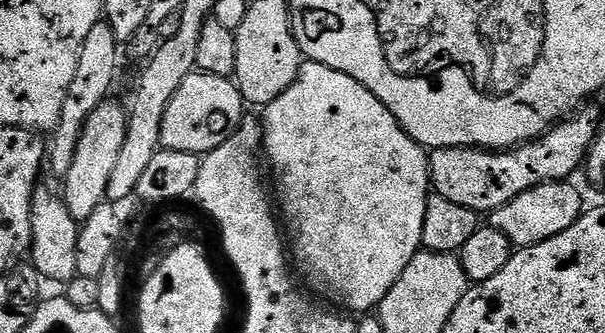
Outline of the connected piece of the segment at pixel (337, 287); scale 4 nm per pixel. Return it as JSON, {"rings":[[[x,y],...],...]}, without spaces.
{"rings":[[[304,62],[303,66],[299,68],[293,85],[289,85],[289,89],[285,89],[285,93],[281,93],[281,97],[277,97],[273,102],[267,104],[262,112],[261,122],[263,124],[262,150],[265,155],[267,151],[267,159],[271,162],[276,177],[279,178],[279,195],[283,198],[284,216],[282,215],[282,218],[285,223],[285,218],[287,218],[287,223],[291,226],[291,235],[295,238],[295,255],[299,258],[300,265],[309,274],[316,275],[320,285],[337,302],[344,303],[348,307],[348,309],[346,308],[348,312],[374,312],[389,293],[389,289],[393,289],[393,285],[397,285],[397,277],[401,277],[401,273],[405,273],[405,265],[409,265],[409,261],[413,261],[415,254],[423,247],[425,205],[428,194],[432,190],[428,152],[417,140],[409,137],[409,133],[405,133],[405,129],[397,121],[397,117],[393,117],[393,113],[389,113],[389,109],[385,109],[385,105],[381,105],[381,101],[377,101],[377,97],[373,97],[373,93],[369,93],[369,89],[365,89],[365,85],[353,81],[353,77],[349,77],[337,69],[329,69],[329,65],[324,63]]]}

